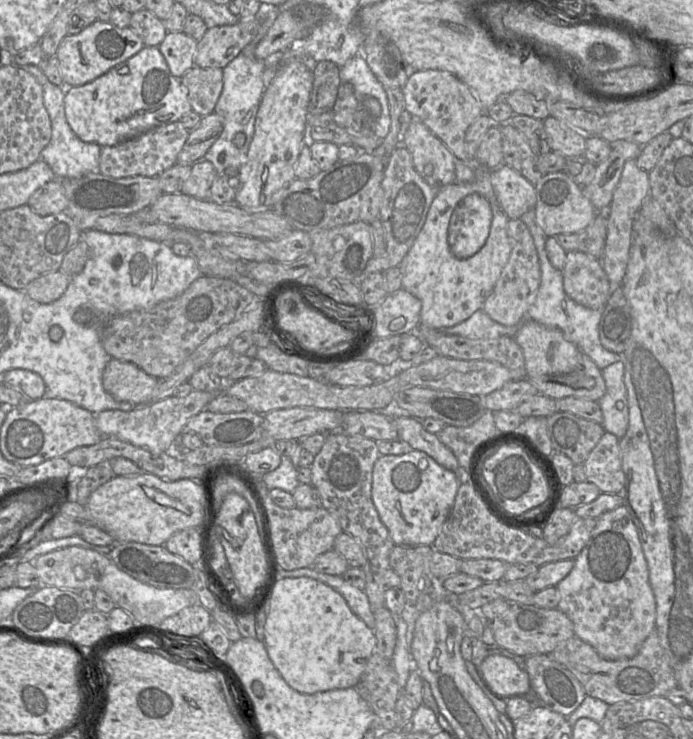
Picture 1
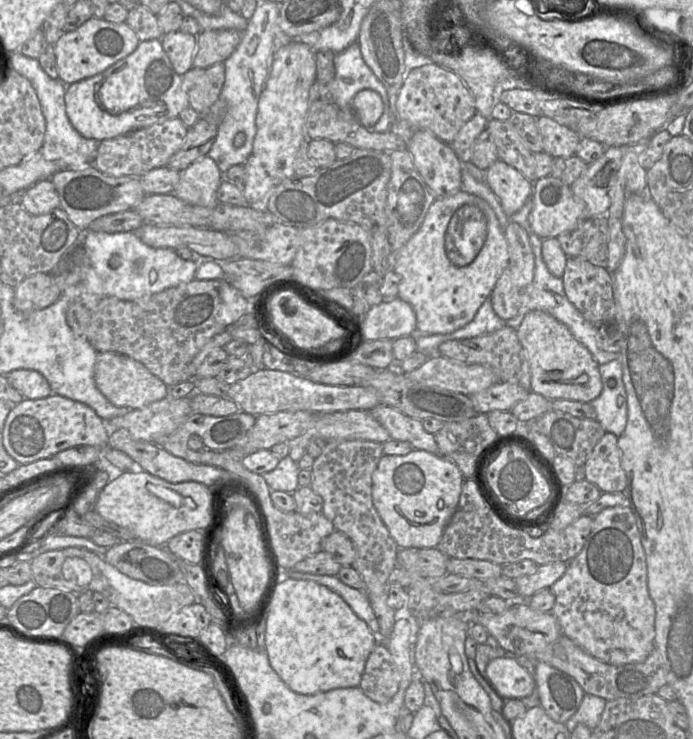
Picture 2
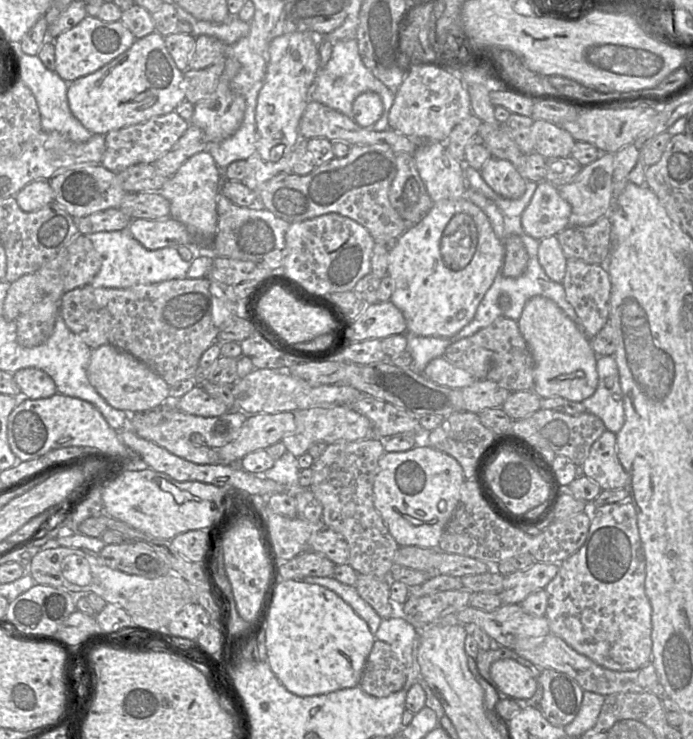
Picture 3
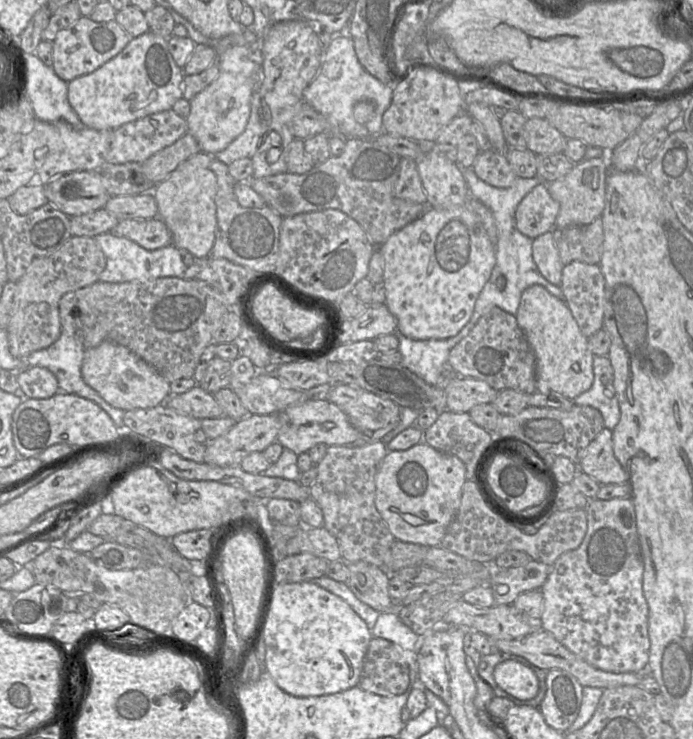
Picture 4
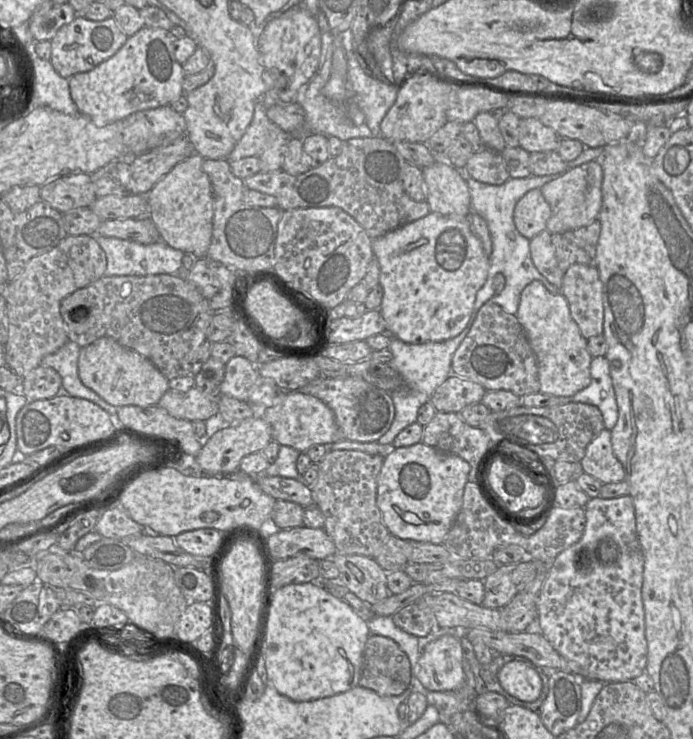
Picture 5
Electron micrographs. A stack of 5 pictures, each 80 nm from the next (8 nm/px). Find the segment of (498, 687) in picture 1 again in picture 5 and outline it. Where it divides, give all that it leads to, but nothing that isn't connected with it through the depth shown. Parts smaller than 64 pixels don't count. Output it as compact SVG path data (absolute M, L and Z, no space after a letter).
M524 657L505 664L498 677L503 689L520 701L533 702L541 695L542 680L534 664Z

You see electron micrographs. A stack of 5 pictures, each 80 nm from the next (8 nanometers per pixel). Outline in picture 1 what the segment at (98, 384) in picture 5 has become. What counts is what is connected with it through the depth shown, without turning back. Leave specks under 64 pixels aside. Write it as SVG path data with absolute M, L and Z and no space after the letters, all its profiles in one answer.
M116 358L108 362L102 377L105 391L116 401L131 402L135 406L151 404L150 395L158 382L135 364Z

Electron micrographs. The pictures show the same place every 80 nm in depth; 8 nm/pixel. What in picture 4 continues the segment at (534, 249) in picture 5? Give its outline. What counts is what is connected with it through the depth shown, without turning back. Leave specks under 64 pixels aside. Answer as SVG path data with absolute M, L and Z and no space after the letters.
M552 231L533 239L532 256L542 276L550 283L560 286L564 264L560 259Z

